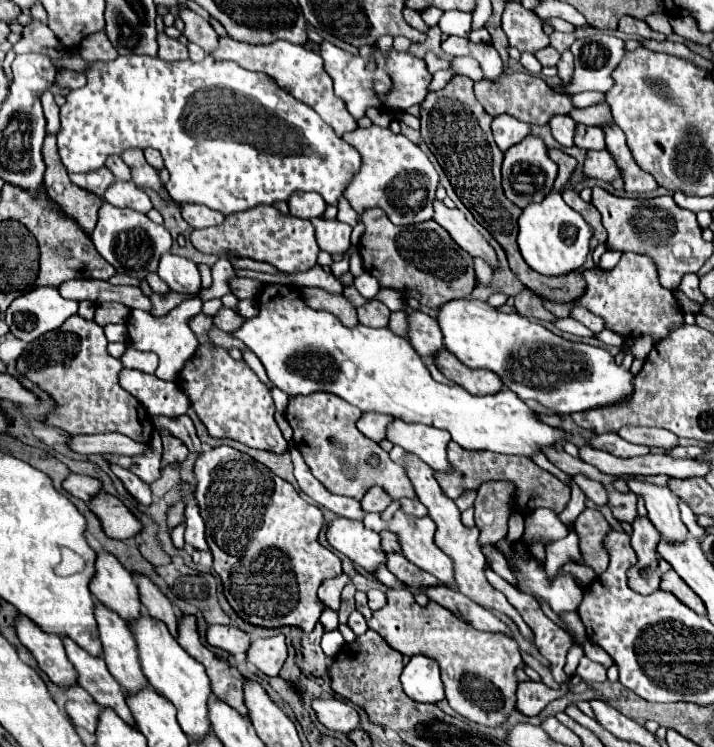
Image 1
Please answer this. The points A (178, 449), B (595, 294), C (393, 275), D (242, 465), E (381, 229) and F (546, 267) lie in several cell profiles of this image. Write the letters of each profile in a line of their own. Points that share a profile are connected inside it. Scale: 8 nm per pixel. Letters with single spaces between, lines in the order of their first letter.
A
B
C E
D
F

